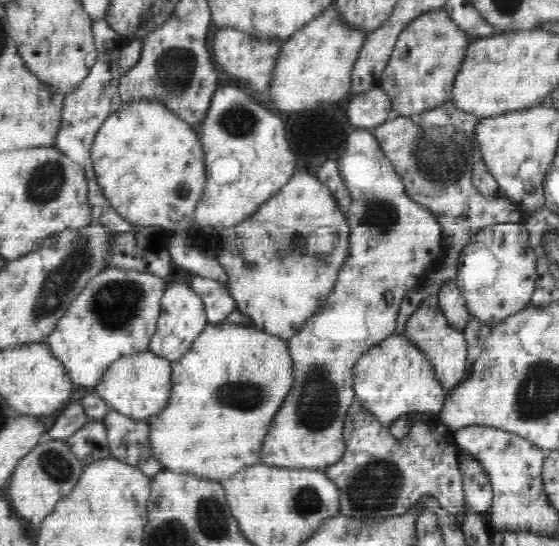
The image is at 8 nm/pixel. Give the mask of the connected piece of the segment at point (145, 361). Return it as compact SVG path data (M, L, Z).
M141 351L139 354L131 354L112 362L105 371L101 382L95 385L95 393L105 399L111 408L119 411L121 414L130 416L137 420L146 421L167 406L171 394L171 361L160 357L151 351Z

